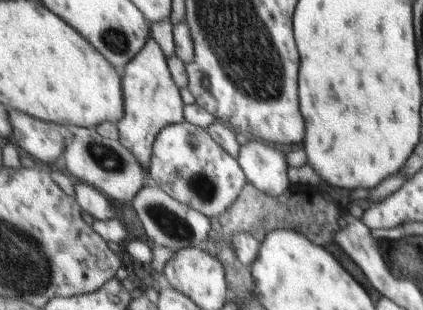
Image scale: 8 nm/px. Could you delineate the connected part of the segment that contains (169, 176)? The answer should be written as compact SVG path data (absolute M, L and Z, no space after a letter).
M183 121L166 126L157 135L148 175L174 200L198 210L206 218L222 216L246 186L244 168L213 139L206 127Z

